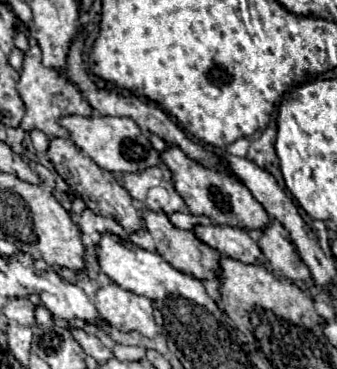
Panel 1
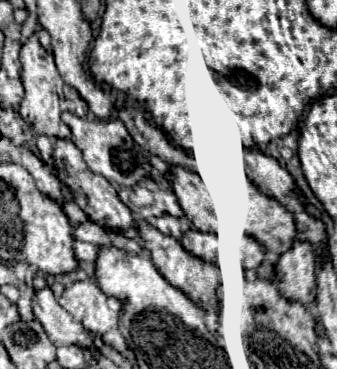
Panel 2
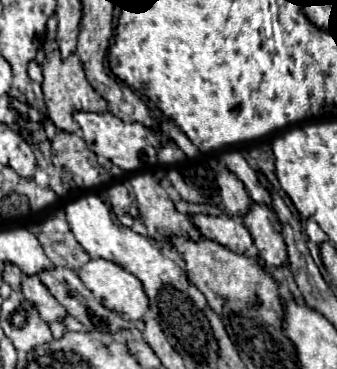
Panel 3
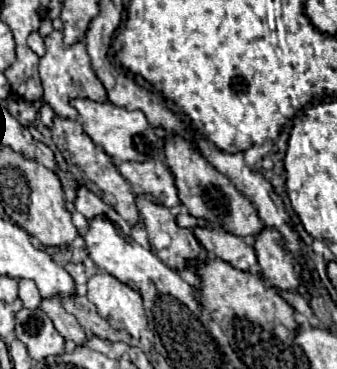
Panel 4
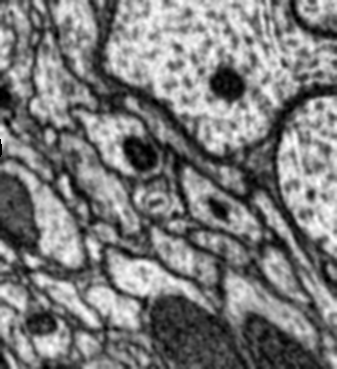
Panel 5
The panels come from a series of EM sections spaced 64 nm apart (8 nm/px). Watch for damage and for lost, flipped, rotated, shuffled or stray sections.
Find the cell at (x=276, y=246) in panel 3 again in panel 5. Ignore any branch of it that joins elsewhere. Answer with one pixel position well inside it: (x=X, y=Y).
(x=278, y=270)

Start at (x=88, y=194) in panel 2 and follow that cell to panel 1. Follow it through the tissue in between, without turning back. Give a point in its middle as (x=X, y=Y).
(x=103, y=194)

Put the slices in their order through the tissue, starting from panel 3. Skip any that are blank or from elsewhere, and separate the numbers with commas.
3, 4, 1, 5, 2

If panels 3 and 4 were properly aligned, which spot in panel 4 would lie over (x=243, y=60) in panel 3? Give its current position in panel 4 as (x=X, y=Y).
(x=246, y=42)

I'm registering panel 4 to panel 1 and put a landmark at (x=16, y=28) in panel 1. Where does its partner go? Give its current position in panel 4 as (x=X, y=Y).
(x=42, y=9)

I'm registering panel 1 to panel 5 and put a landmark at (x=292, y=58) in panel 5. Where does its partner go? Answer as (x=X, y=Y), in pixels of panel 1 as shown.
(x=276, y=45)

